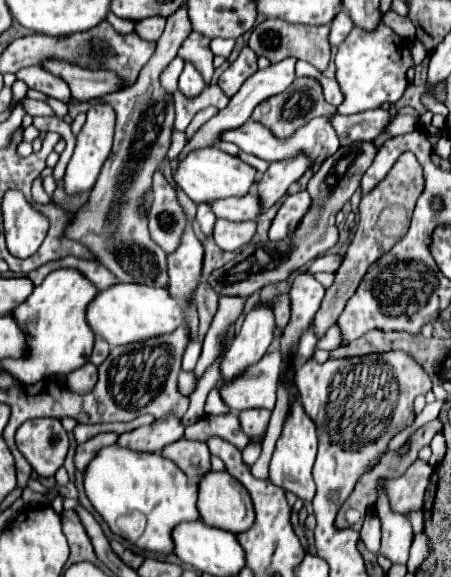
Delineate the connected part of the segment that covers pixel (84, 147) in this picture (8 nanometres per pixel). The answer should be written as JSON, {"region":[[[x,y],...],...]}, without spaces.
{"region":[[[94,105],[88,109],[86,113],[86,123],[80,129],[78,137],[76,137],[76,149],[74,155],[66,167],[66,175],[64,175],[64,191],[68,195],[78,195],[78,193],[86,193],[94,187],[104,161],[110,157],[112,153],[112,135],[114,135],[114,109],[110,105]]]}

